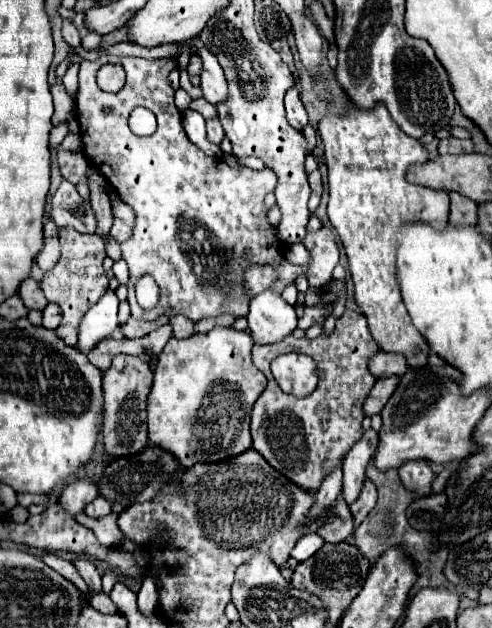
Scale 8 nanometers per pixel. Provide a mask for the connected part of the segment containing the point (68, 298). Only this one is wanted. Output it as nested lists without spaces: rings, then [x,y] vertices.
[[[61,228],[59,238],[61,238],[61,262],[53,270],[45,272],[45,276],[41,280],[41,290],[45,292],[49,302],[59,304],[59,308],[61,308],[63,322],[57,328],[57,334],[61,336],[61,340],[67,346],[75,346],[77,344],[77,330],[79,330],[83,314],[109,288],[109,278],[103,270],[103,258],[107,256],[105,254],[105,240],[107,238],[97,236],[97,234],[81,234],[73,228]]]

